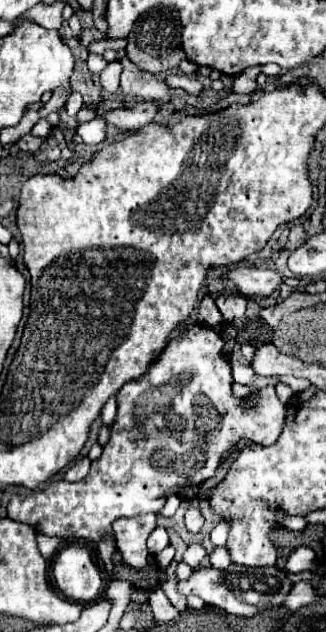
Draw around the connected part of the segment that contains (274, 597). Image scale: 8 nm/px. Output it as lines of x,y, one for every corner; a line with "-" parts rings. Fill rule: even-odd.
230,564
226,570
218,570
218,568
210,566
210,568
198,568
192,572
192,576
188,580
178,582
180,594
200,596
206,604
222,608
228,614
236,614
236,616
254,616
256,612
260,612
264,608
280,606
284,596
290,592
290,588
292,588
292,582
276,566
244,568
238,564
-
274,574
280,574
280,578
276,578

